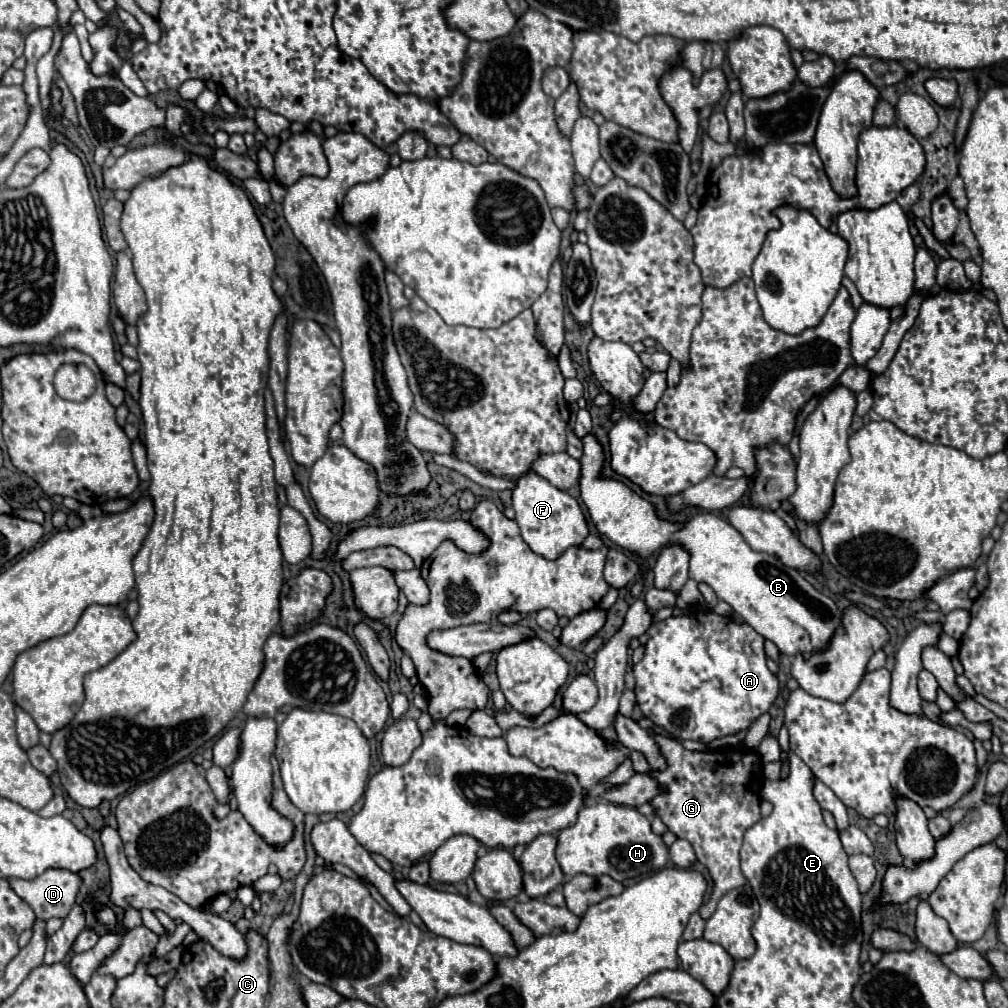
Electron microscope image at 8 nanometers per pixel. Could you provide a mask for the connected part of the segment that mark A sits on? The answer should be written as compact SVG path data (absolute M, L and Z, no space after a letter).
M700 609L654 623L648 629L644 657L634 665L634 693L642 715L680 741L694 739L700 743L710 743L712 739L748 729L762 713L772 707L780 693L778 679L766 665L764 641L766 639L756 633L742 617L718 615L712 609Z

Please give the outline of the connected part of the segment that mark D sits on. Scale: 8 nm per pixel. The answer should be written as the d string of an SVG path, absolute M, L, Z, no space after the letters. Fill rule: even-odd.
M48 869L32 881L10 879L10 887L32 907L38 921L48 921L52 917L66 919L74 907L80 883L76 873L64 869Z

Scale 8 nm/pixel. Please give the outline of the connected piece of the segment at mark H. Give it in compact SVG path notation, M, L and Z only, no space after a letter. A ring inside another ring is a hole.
M592 803L578 811L578 821L558 833L556 859L566 875L610 875L624 883L646 877L668 863L668 847L650 827L650 821L634 807Z

